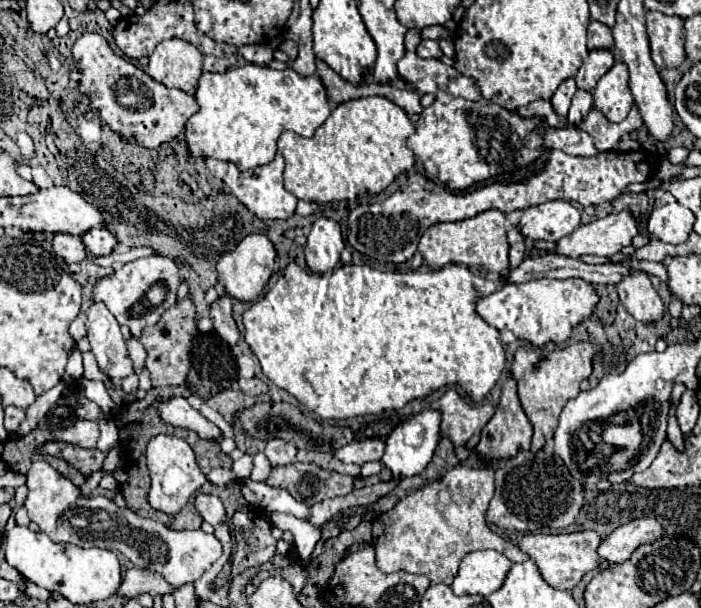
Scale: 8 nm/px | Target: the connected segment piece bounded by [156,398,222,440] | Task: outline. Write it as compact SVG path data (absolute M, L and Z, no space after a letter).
M172 398L170 402L162 402L156 406L162 420L172 424L172 426L180 426L180 428L188 428L198 432L200 438L220 438L220 430L206 420L198 410L194 410L186 398Z

